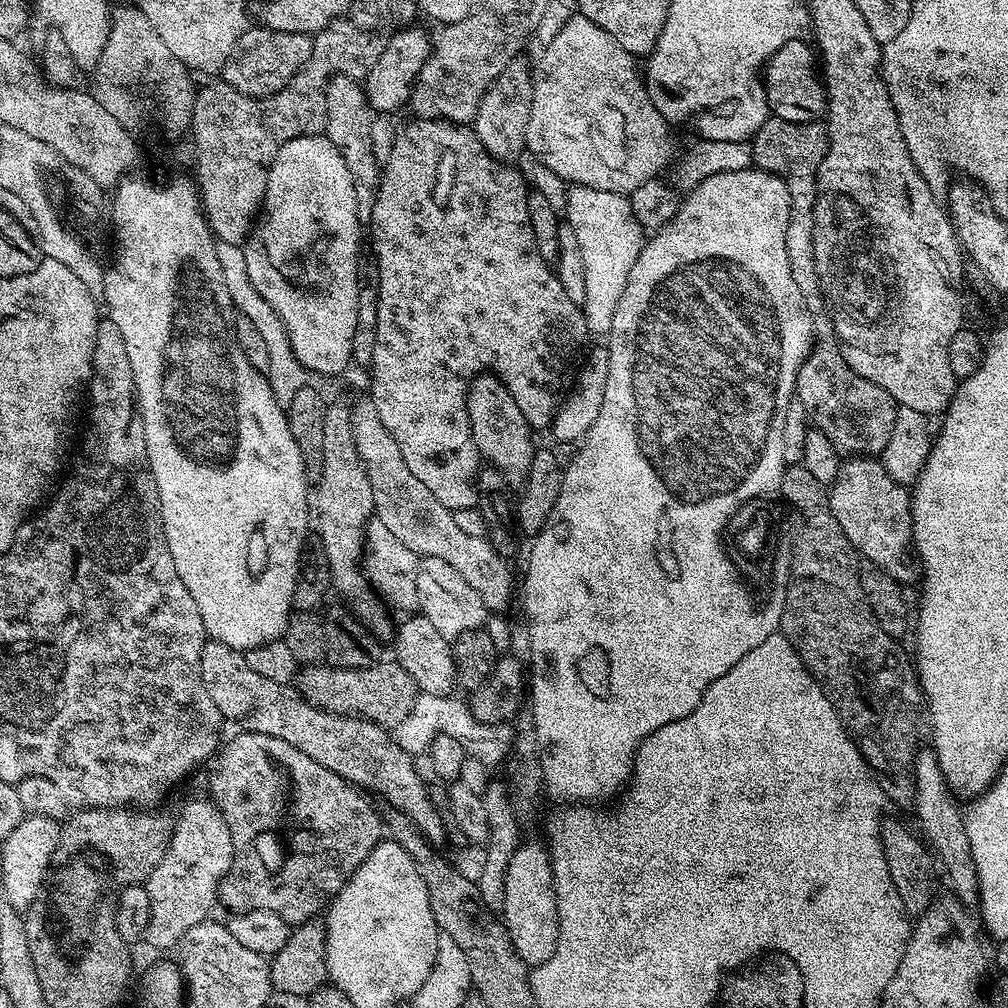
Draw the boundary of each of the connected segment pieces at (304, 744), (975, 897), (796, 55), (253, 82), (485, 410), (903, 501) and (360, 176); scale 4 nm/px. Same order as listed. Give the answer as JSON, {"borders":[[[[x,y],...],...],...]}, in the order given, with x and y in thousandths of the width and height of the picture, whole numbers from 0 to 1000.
{"borders":[[[[209,633],[203,634],[200,641],[198,668],[200,681],[204,681],[212,700],[216,700],[227,719],[235,718],[235,723],[268,728],[268,732],[288,736],[288,740],[312,752],[315,760],[331,764],[331,768],[370,791],[378,790],[388,805],[403,808],[403,812],[411,815],[413,824],[418,825],[426,837],[437,839],[439,833],[441,835],[440,810],[426,794],[426,779],[421,779],[413,763],[414,755],[399,744],[386,723],[369,714],[336,710],[312,700],[293,682],[268,677],[268,673],[252,669],[252,665],[246,663],[241,646]]],[[[917,740],[910,745],[905,765],[909,780],[907,803],[909,802],[909,810],[913,813],[914,822],[912,821],[912,824],[919,830],[922,838],[929,837],[928,848],[936,860],[937,857],[940,860],[940,873],[944,876],[943,884],[948,892],[961,903],[971,902],[972,876],[964,854],[964,840],[960,838],[960,832],[956,826],[956,812],[953,803],[951,801],[948,803],[947,796],[949,797],[949,795],[939,776],[937,775],[929,747],[925,745],[924,741]]],[[[797,39],[780,42],[780,46],[768,53],[756,68],[763,112],[780,121],[813,119],[819,111],[819,92],[812,74],[812,60],[807,49],[802,49],[798,43]]],[[[261,26],[239,31],[220,68],[221,82],[245,95],[267,95],[280,89],[310,53],[311,37],[301,32],[281,32]]],[[[476,370],[465,378],[463,389],[463,411],[466,415],[467,433],[473,449],[484,456],[485,461],[497,471],[505,483],[517,483],[525,470],[526,460],[532,445],[529,428],[517,410],[508,391],[499,379],[488,370]]],[[[838,455],[833,461],[831,474],[823,482],[821,501],[827,514],[831,514],[831,522],[835,522],[835,530],[839,530],[839,534],[860,559],[883,569],[883,573],[887,573],[894,581],[901,581],[908,571],[910,574],[911,556],[905,539],[905,494],[902,485],[891,480],[876,464],[872,455]]],[[[330,75],[321,85],[319,110],[321,113],[320,134],[324,135],[327,141],[331,141],[335,153],[339,153],[339,161],[343,161],[354,184],[372,184],[377,178],[378,168],[371,157],[367,138],[367,125],[371,118],[371,112],[365,103],[360,86],[350,76]]]]}

